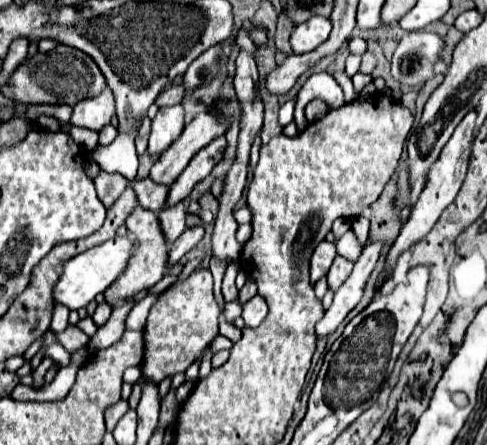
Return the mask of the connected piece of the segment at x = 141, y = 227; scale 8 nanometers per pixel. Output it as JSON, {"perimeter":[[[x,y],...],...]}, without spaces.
{"perimeter":[[[137,207],[133,209],[133,213],[125,219],[125,225],[131,233],[135,233],[135,239],[137,239],[137,249],[133,253],[133,257],[129,259],[127,263],[127,269],[119,275],[119,279],[105,291],[105,301],[111,305],[111,307],[117,307],[129,299],[133,299],[139,291],[143,289],[151,289],[157,281],[161,281],[161,277],[165,275],[165,269],[167,269],[167,241],[161,233],[161,227],[159,227],[159,219],[153,211],[149,209],[143,209],[143,207]]]}

